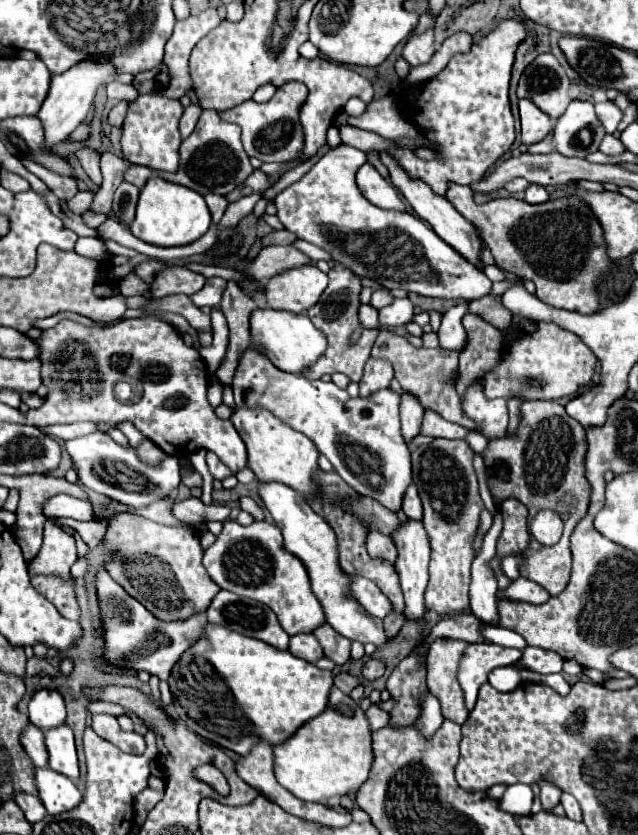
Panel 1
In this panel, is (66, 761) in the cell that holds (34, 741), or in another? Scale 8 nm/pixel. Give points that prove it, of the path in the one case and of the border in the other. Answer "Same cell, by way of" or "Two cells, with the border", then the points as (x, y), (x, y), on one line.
Two cells, with the border (45, 733), (48, 766)

